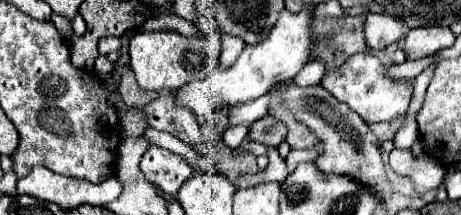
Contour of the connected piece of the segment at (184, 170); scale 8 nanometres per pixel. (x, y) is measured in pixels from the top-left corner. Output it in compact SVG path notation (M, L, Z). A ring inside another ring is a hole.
M150 145L140 161L140 171L144 177L158 185L164 193L176 195L182 183L196 173L196 169L178 153L172 153L168 149Z

